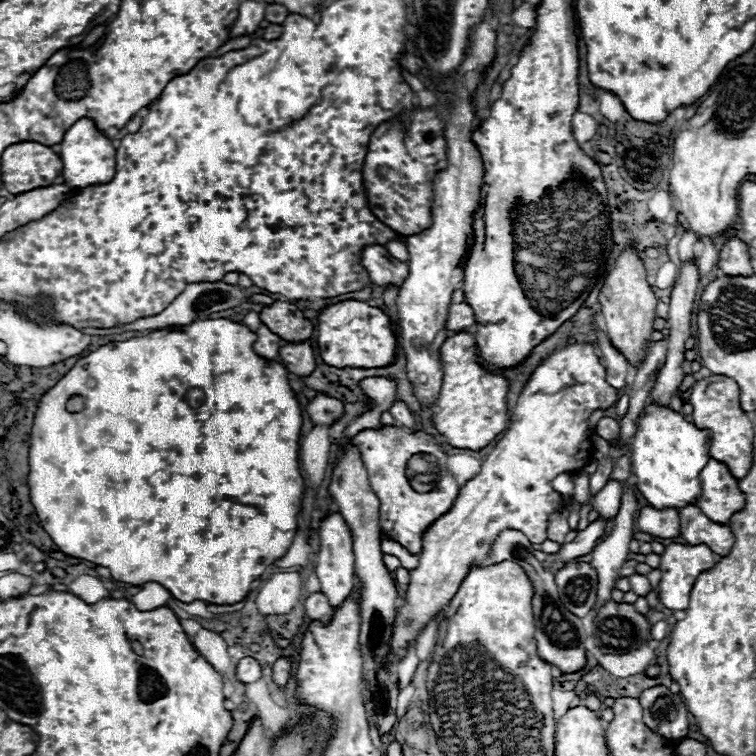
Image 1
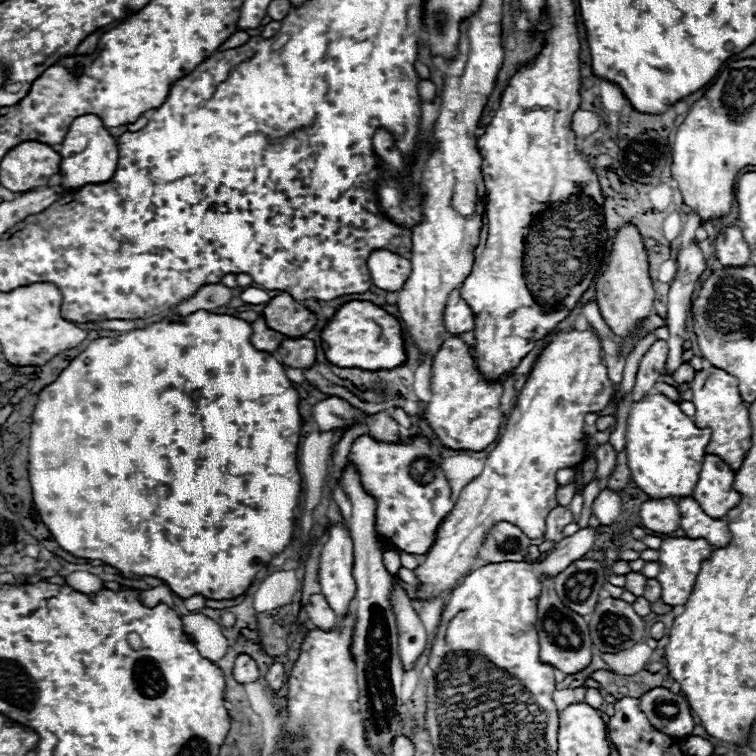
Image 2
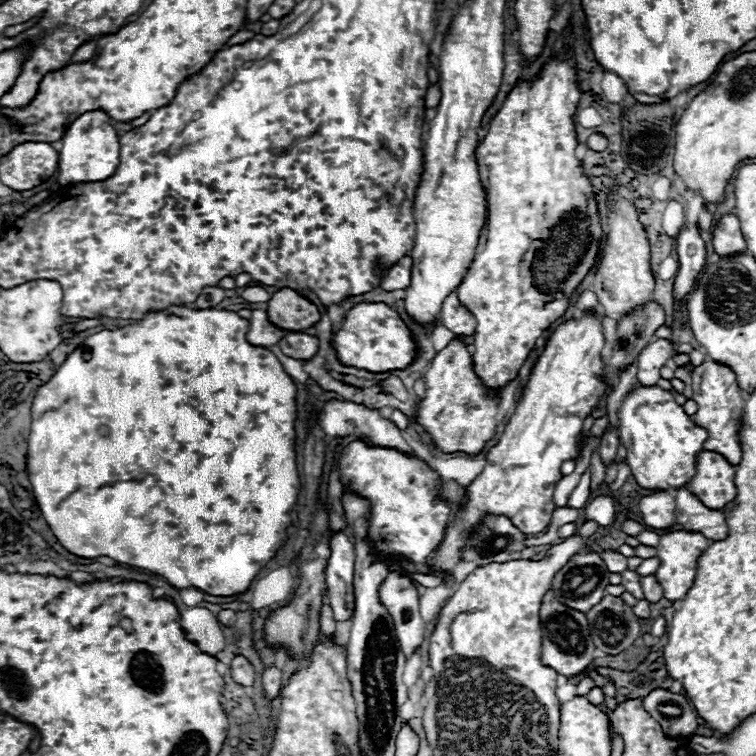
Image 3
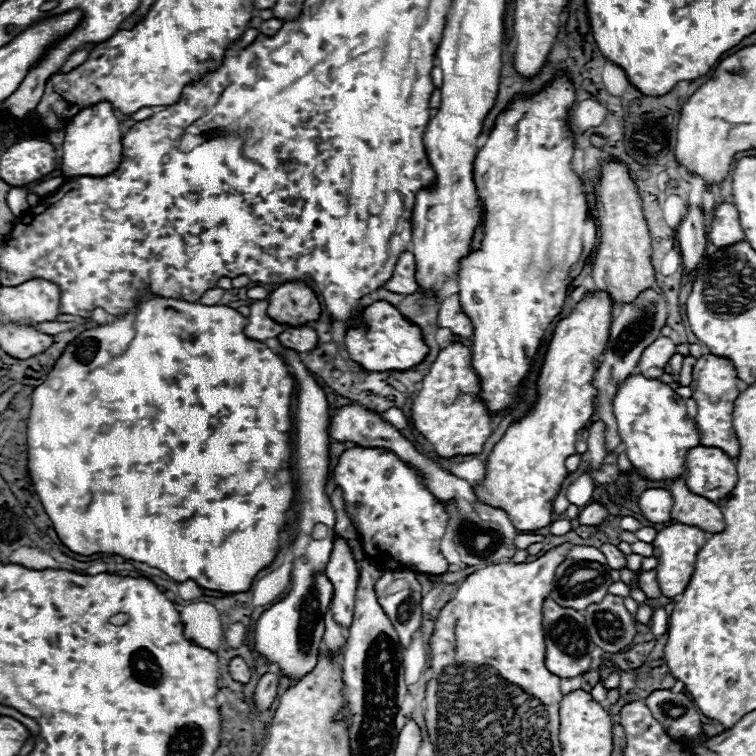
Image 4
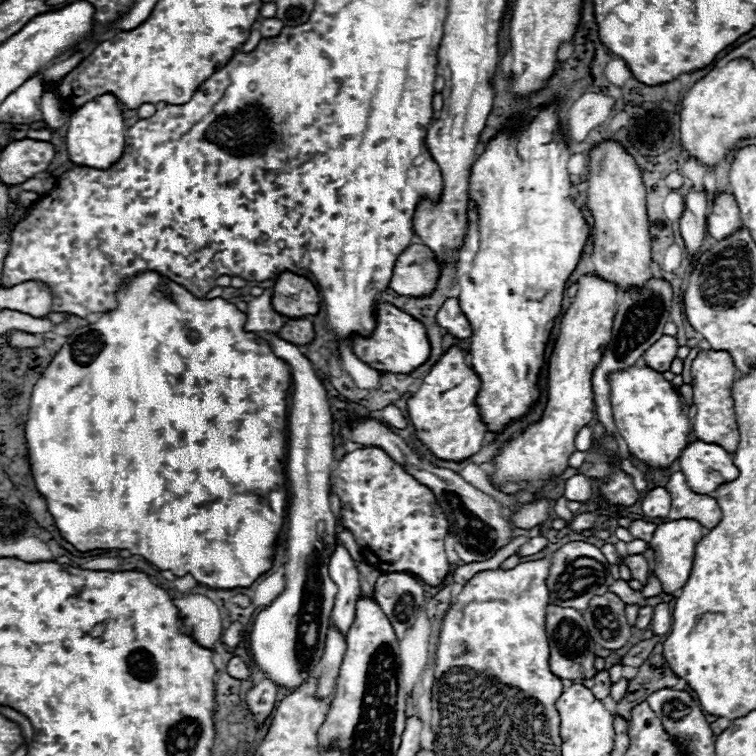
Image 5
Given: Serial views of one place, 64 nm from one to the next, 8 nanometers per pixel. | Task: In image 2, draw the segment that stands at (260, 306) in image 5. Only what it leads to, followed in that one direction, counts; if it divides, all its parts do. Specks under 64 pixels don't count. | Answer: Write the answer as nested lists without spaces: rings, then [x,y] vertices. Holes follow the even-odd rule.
[[[258,314],[258,318],[252,322],[252,336],[250,336],[252,346],[260,348],[262,352],[276,352],[282,340],[284,340],[284,334],[268,328],[264,316]]]

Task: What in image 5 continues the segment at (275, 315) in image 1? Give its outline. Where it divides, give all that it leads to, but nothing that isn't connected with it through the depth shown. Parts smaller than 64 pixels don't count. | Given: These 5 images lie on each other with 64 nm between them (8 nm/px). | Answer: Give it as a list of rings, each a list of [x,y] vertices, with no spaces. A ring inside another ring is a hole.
[[[284,272],[276,280],[272,294],[272,306],[276,308],[276,312],[288,318],[318,314],[320,310],[318,302],[320,302],[318,290],[308,278],[292,272]]]

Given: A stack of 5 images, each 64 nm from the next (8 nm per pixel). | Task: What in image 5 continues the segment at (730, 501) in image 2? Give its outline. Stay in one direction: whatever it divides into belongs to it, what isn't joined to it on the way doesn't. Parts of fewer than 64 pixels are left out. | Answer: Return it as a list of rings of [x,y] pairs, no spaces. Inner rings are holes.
[[[694,440],[682,450],[680,470],[686,476],[688,486],[694,492],[704,494],[712,494],[720,484],[738,476],[732,454],[718,444],[708,444],[702,440]]]

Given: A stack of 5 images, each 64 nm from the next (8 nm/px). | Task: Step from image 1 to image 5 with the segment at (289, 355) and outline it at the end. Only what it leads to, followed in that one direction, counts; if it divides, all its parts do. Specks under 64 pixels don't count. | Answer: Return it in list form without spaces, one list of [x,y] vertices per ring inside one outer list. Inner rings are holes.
[[[288,318],[286,324],[280,328],[278,336],[296,344],[296,346],[302,346],[302,344],[312,342],[314,328],[308,318]]]

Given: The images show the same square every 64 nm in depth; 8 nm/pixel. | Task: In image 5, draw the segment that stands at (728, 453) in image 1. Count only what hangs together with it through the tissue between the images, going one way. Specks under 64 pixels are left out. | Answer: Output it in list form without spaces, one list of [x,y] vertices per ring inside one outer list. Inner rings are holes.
[[[700,350],[690,366],[692,374],[692,388],[694,388],[694,404],[698,408],[696,418],[692,422],[694,436],[698,440],[720,444],[728,452],[736,452],[738,448],[738,424],[736,424],[736,410],[732,398],[732,382],[736,376],[736,364],[726,350]]]

